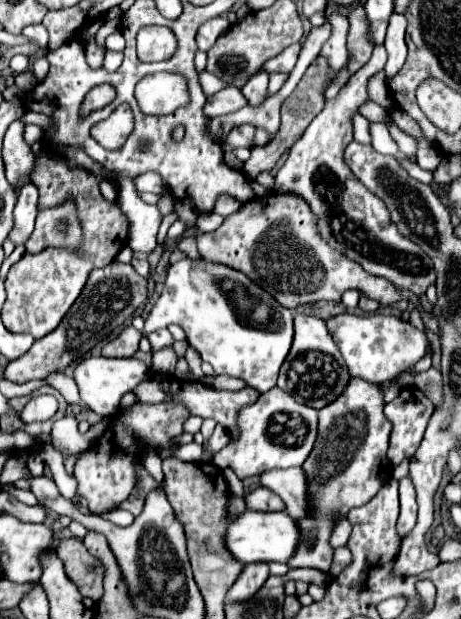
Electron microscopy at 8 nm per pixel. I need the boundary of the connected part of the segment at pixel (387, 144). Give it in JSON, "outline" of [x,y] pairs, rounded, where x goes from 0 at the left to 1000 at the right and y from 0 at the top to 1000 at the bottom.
{"outline":[[[807,199],[807,237],[833,250],[859,250],[863,231],[850,225],[833,199]]]}

